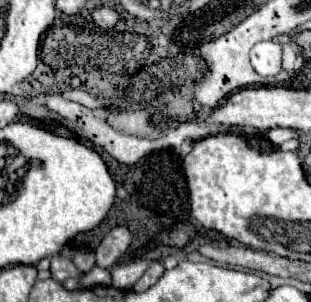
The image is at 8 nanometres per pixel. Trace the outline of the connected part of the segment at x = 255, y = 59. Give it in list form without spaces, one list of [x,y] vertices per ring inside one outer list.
[[[261,41],[251,49],[251,65],[263,77],[273,77],[281,71],[281,45],[275,41]]]

